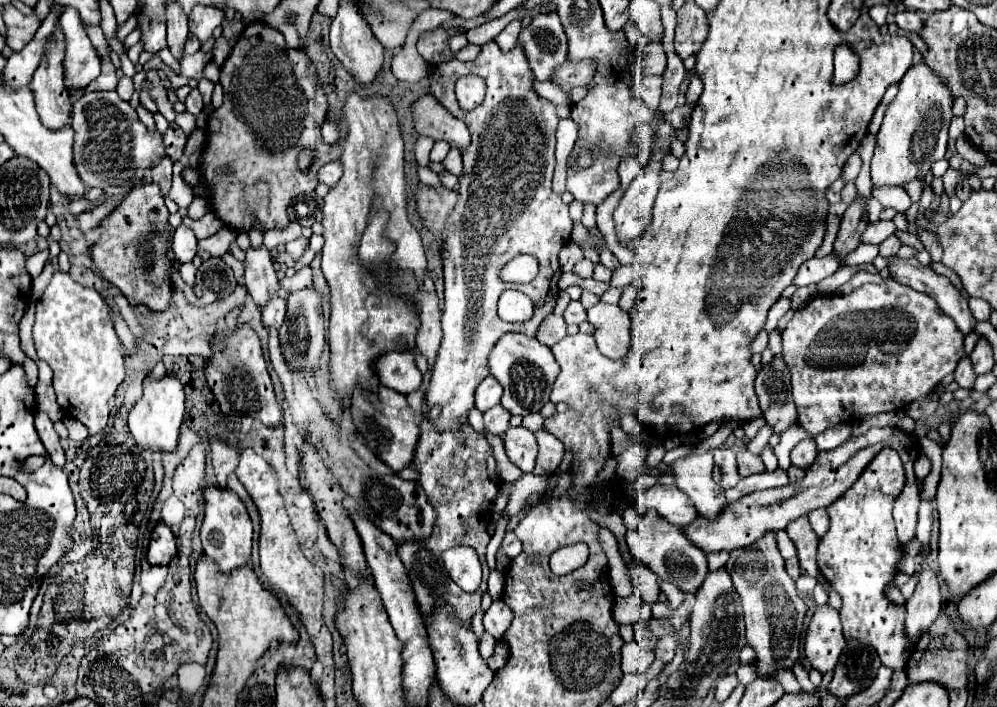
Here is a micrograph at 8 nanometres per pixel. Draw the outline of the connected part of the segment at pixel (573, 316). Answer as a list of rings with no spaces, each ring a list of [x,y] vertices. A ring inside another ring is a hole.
[[[570,301],[564,311],[564,319],[566,323],[582,323],[586,321],[586,309],[578,301]]]

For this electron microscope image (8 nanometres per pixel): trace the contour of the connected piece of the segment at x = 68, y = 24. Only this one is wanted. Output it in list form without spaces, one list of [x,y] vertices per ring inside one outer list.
[[[66,7],[60,17],[60,27],[66,35],[64,87],[68,87],[70,95],[76,95],[100,75],[100,57],[96,55],[74,7]]]

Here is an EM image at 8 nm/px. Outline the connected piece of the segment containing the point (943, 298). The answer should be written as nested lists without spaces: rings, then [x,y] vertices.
[[[890,255],[886,257],[886,261],[888,261],[888,271],[896,281],[912,289],[918,289],[920,293],[930,295],[940,305],[940,309],[954,319],[962,335],[974,331],[976,319],[972,317],[968,301],[958,293],[958,289],[948,281],[948,277],[934,273],[930,267],[922,267],[914,257],[902,259]]]

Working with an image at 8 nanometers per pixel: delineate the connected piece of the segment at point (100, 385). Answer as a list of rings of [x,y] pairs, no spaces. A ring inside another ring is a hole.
[[[56,271],[36,305],[34,343],[38,359],[46,361],[54,371],[58,405],[82,421],[90,435],[100,433],[106,427],[114,393],[124,381],[122,345],[102,295],[76,283],[68,273]]]

